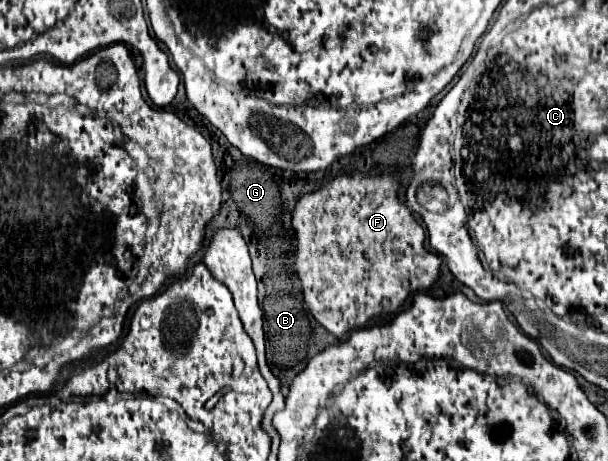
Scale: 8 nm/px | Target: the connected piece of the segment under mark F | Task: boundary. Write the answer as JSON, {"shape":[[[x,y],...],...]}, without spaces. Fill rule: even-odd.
{"shape":[[[337,176],[317,194],[303,196],[295,206],[295,268],[303,282],[305,302],[317,322],[337,338],[363,326],[369,318],[397,312],[411,294],[429,288],[439,274],[441,258],[423,248],[423,228],[397,200],[397,188],[399,182],[393,176]],[[357,248],[363,250],[355,254]],[[383,250],[387,254],[379,256]]]}

